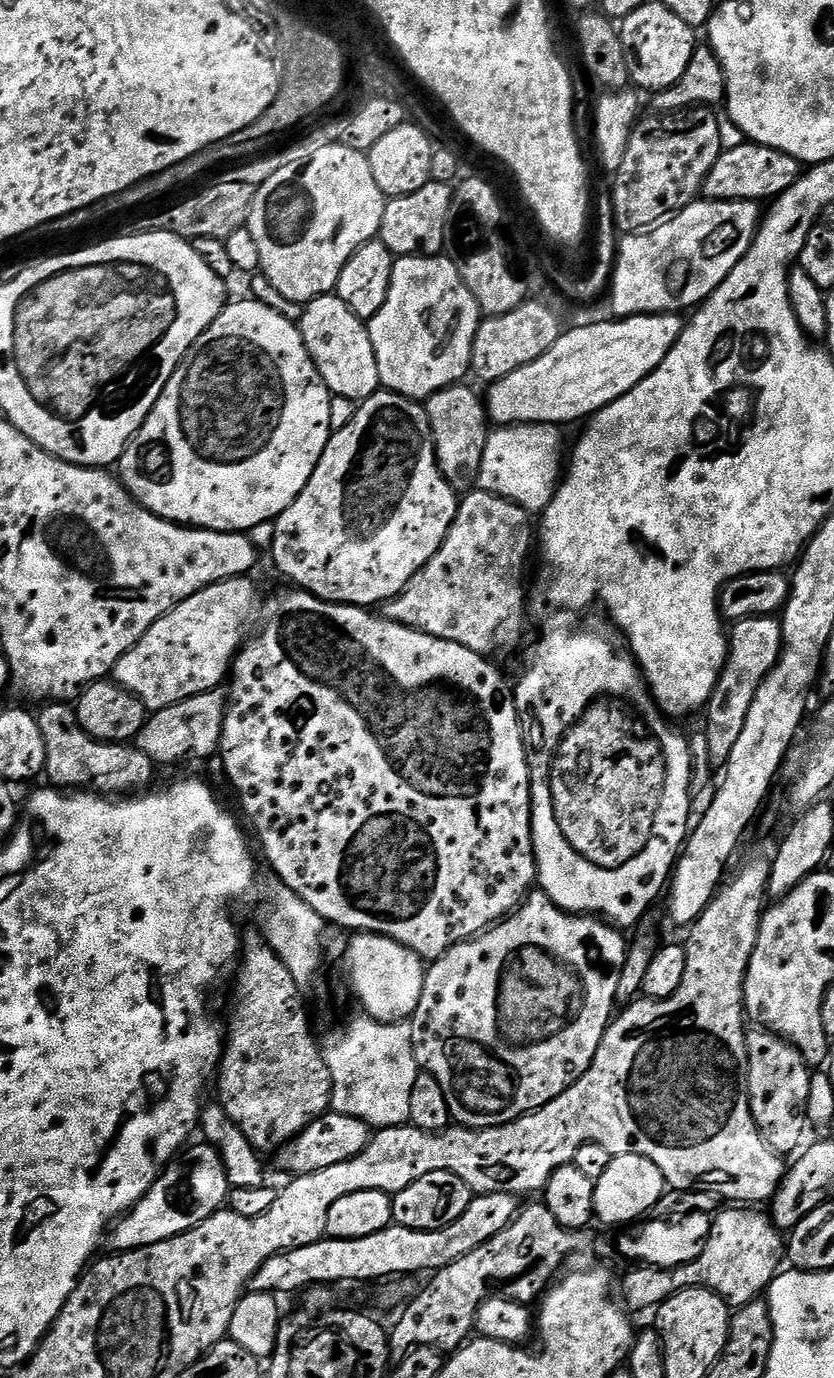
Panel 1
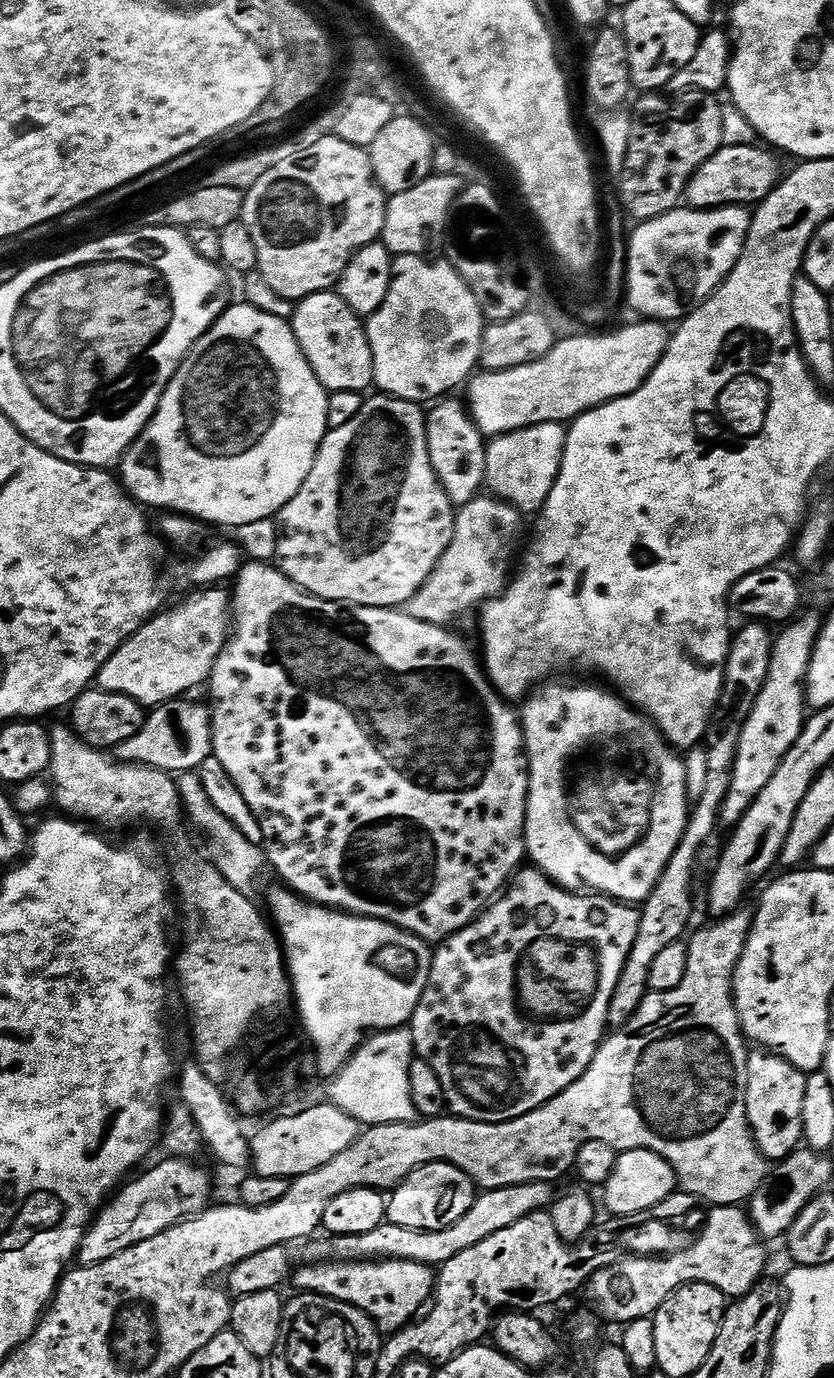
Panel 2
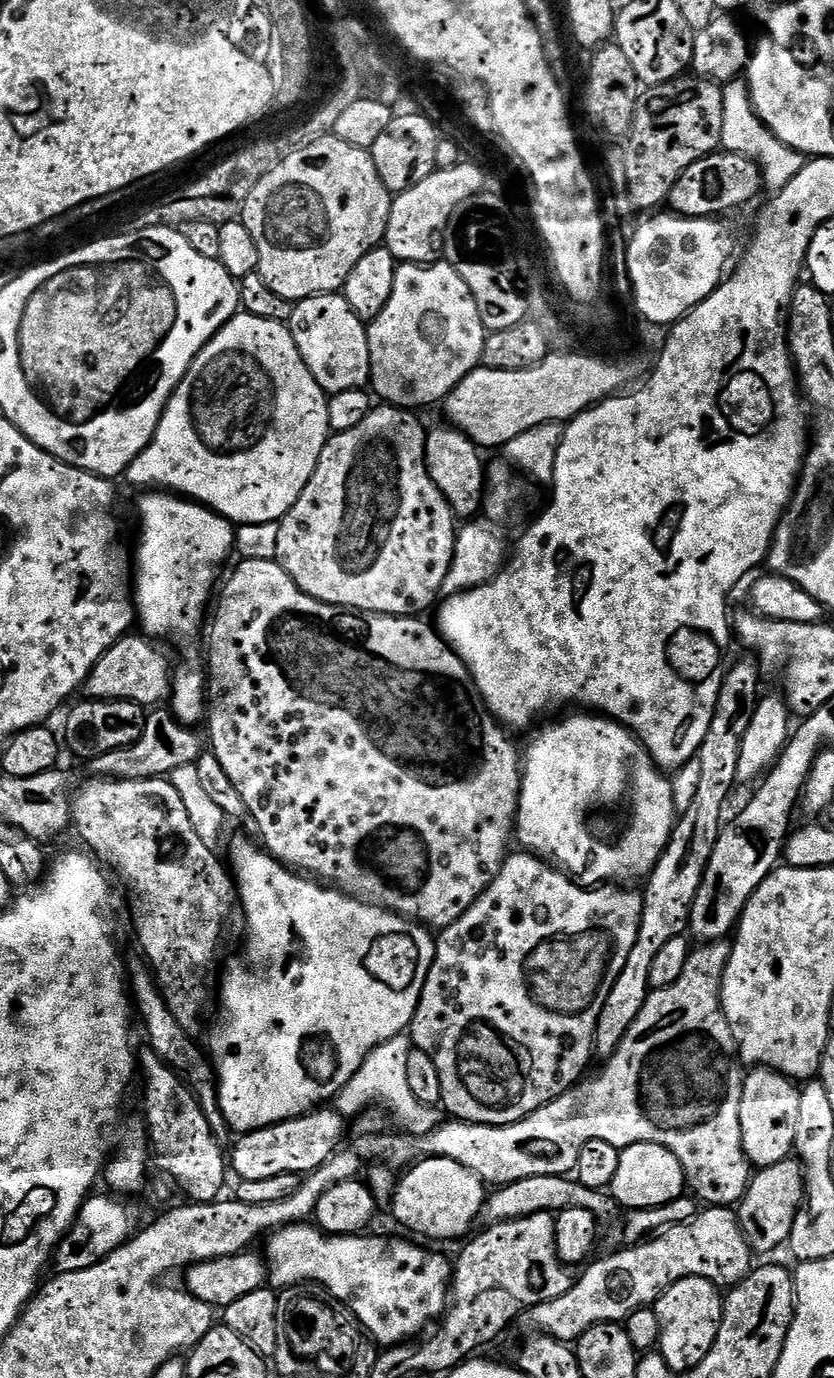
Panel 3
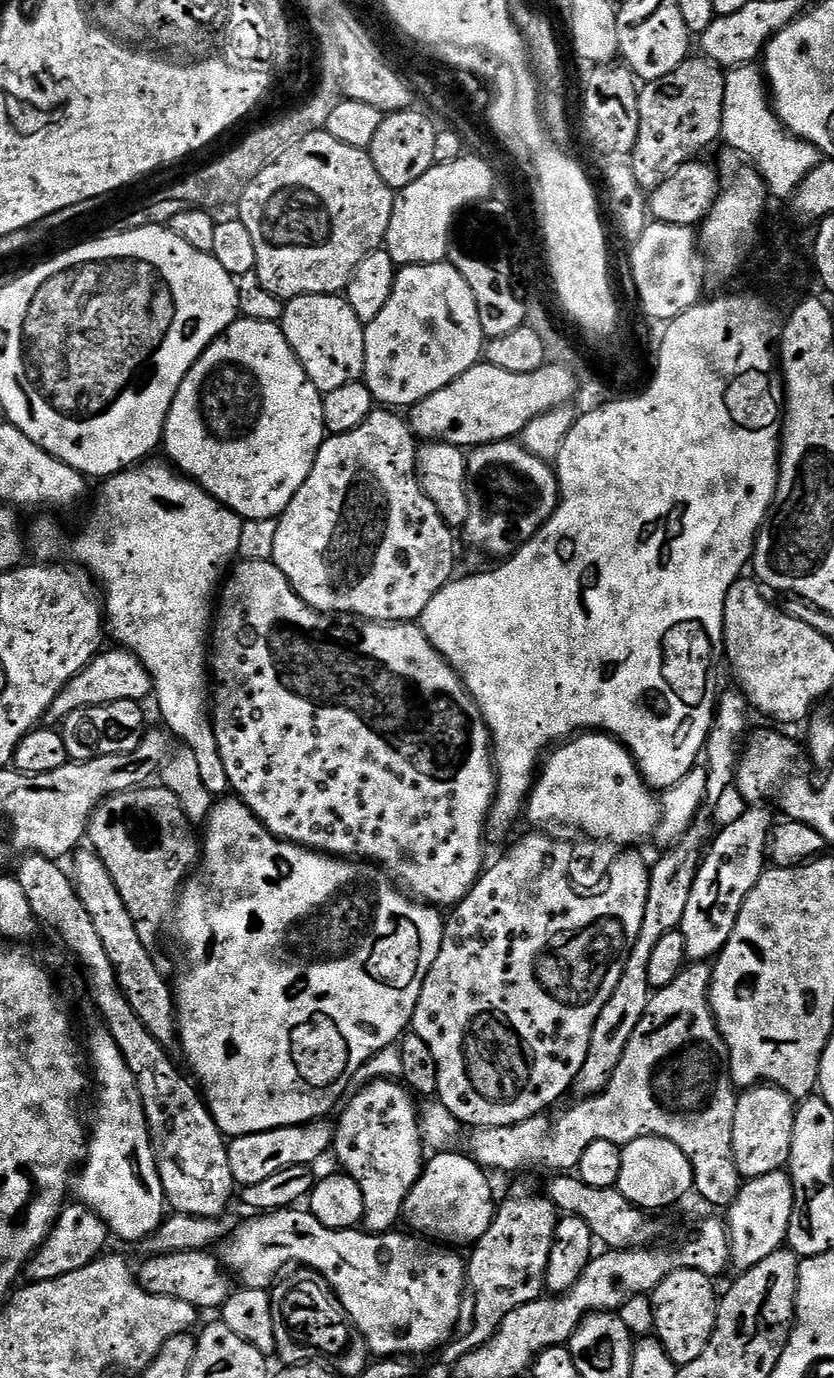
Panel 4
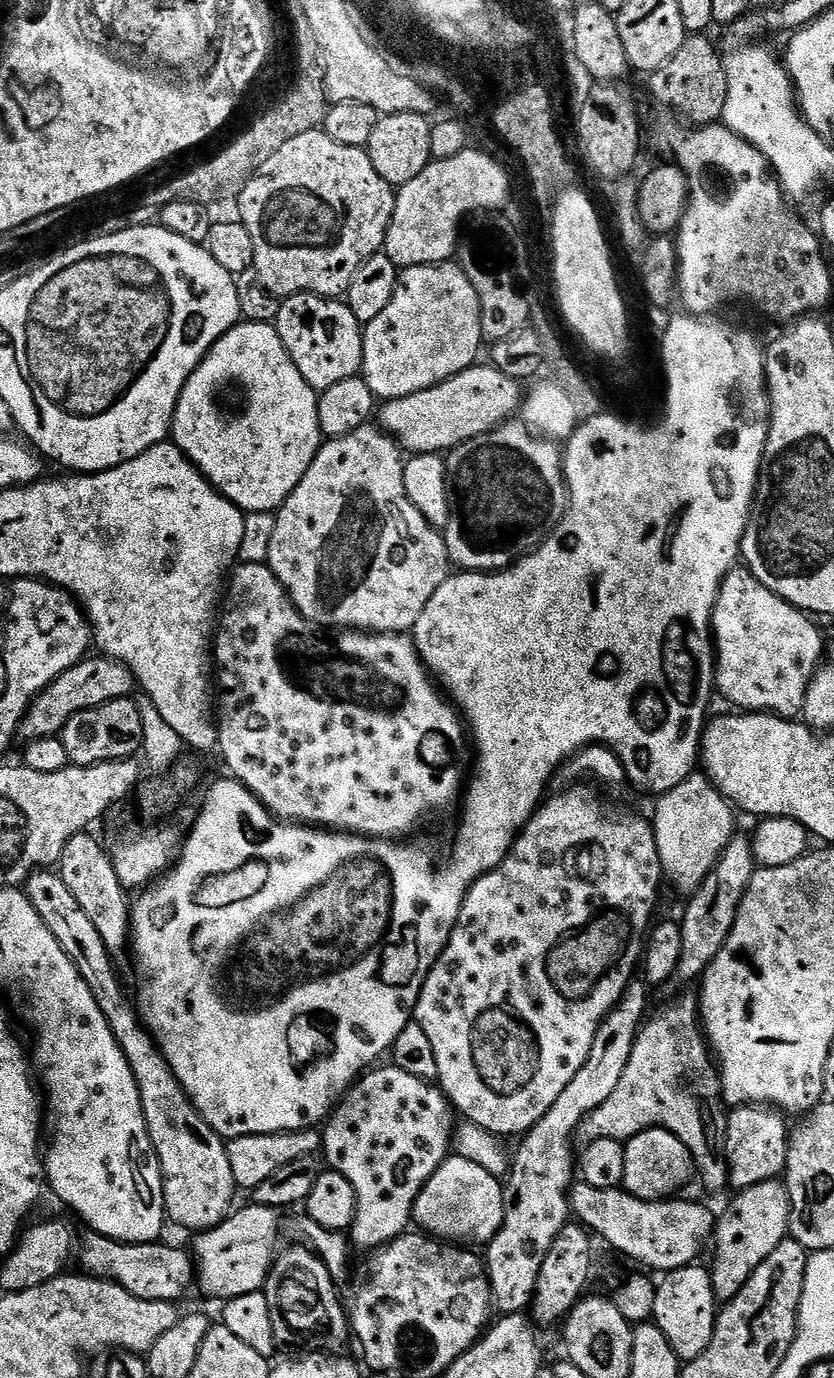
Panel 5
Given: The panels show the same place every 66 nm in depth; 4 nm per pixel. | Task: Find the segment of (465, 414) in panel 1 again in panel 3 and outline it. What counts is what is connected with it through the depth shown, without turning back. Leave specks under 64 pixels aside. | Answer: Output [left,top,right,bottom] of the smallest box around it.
[424,427,486,517]

